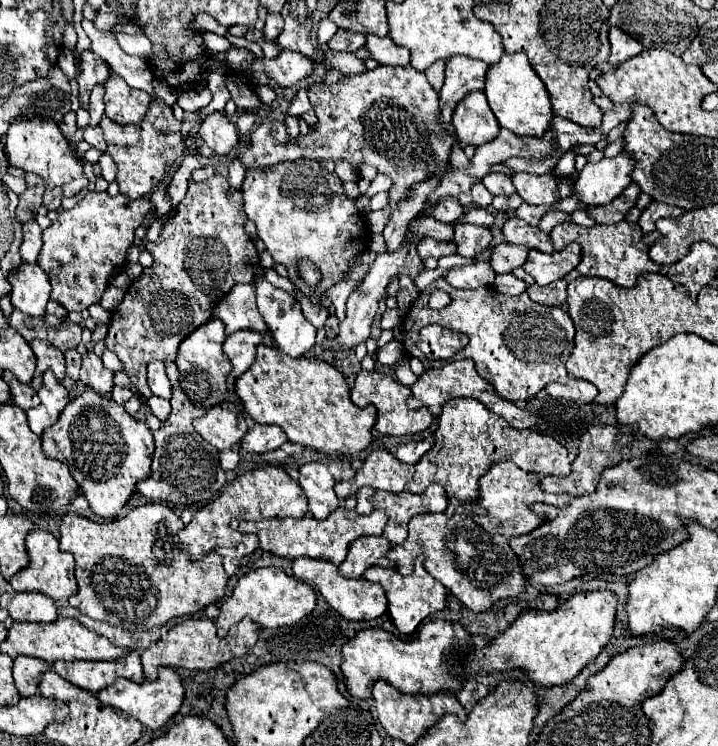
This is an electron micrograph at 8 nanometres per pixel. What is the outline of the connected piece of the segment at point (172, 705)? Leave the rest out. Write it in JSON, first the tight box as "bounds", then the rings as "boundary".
{"bounds":[98,668,184,730],"boundary":[[[160,668],[158,680],[154,680],[154,682],[146,680],[142,684],[136,684],[132,680],[126,680],[126,678],[114,680],[114,684],[110,684],[110,686],[106,686],[98,692],[98,700],[104,702],[106,706],[112,706],[116,710],[122,710],[122,712],[134,716],[144,726],[156,730],[156,728],[162,728],[180,710],[182,700],[184,700],[184,686],[182,686],[180,676],[176,674],[176,670]]]}

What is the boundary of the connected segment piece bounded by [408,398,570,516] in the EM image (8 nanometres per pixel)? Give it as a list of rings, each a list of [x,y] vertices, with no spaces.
[[[458,398],[450,400],[450,404],[444,404],[444,412],[438,418],[434,438],[436,442],[432,450],[426,452],[426,456],[422,456],[422,460],[416,464],[416,472],[412,482],[408,484],[408,490],[412,494],[422,494],[428,484],[442,484],[450,498],[446,516],[452,516],[458,506],[478,500],[478,480],[490,470],[494,462],[512,460],[522,470],[542,476],[570,474],[568,452],[560,442],[556,442],[548,434],[534,430],[514,430],[510,424],[506,424],[506,420],[494,416],[484,404],[476,400]]]

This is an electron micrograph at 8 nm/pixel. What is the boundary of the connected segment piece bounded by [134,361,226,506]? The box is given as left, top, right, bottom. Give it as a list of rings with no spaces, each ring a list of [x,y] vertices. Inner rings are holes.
[[[166,361],[165,368],[172,382],[172,412],[164,422],[158,420],[146,406],[142,406],[134,416],[148,424],[156,442],[156,452],[152,458],[152,474],[150,478],[146,478],[146,482],[138,484],[138,492],[154,502],[166,502],[176,506],[204,504],[220,494],[220,490],[226,484],[226,472],[220,468],[218,450],[210,446],[192,426],[192,420],[204,416],[206,410],[196,408],[188,400],[188,396],[184,396],[184,392],[180,390],[180,373],[176,364]]]

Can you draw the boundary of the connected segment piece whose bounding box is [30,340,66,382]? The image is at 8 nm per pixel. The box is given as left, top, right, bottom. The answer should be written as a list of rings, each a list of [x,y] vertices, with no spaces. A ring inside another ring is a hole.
[[[34,340],[30,342],[36,358],[38,358],[38,372],[44,374],[46,370],[52,370],[54,376],[62,382],[66,376],[66,366],[64,366],[64,354],[54,348],[50,342],[42,342],[42,340]]]

